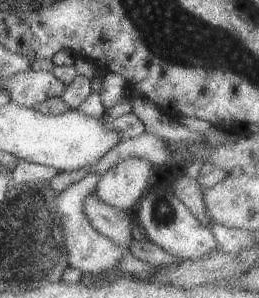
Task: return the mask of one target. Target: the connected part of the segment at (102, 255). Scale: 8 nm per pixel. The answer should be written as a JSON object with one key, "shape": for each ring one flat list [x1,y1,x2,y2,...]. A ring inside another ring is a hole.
{"shape":[[89,172,84,178,76,181,72,186,64,188,56,196,56,212,62,218,62,234,64,234,64,246,66,246,66,260,68,266,80,270,84,274,103,273,112,266,116,266,125,255,125,249,112,242,108,236,94,230,88,222,88,216,84,212,84,200,88,194,95,192,95,186,100,182,102,174]]}

